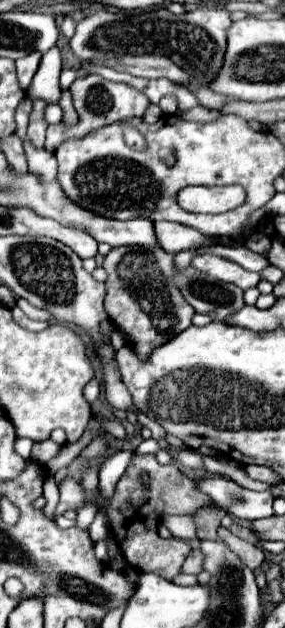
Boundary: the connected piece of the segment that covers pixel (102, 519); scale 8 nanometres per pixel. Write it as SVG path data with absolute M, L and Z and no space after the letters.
M97 511L97 517L95 517L95 521L91 523L91 527L89 527L91 541L93 541L93 543L97 543L99 539L107 537L107 533L109 533L109 525L107 525L107 513L105 513L105 511Z

